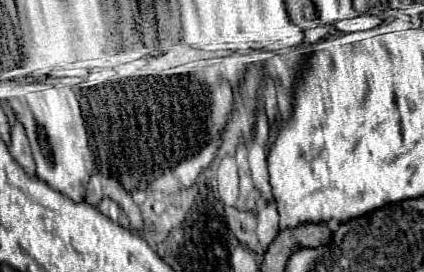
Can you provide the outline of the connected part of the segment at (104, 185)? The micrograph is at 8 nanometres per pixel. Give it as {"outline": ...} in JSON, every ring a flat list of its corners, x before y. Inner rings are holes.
{"outline":[[96,171,92,177,90,177,90,183,86,187,86,201,90,205,98,205,98,199,102,197,112,197,114,201,120,203,120,207,124,209,124,213,128,215,130,219,130,227,138,233,142,233,144,229,144,219,140,215,140,209,138,205,134,203,132,195,124,189,124,185,116,179,116,177,106,177,102,175,100,171]]}

